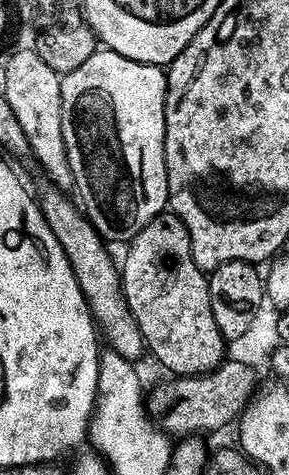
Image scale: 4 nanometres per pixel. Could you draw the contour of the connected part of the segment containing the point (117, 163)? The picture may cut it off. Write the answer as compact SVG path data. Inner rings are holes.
M105 47L95 48L92 55L88 55L88 59L84 59L84 63L80 63L80 67L76 67L76 71L65 74L62 77L62 131L64 133L64 147L68 157L68 167L72 169L72 179L74 180L73 192L78 193L77 200L80 202L81 208L84 210L85 216L92 222L94 229L107 242L122 241L121 243L129 243L132 238L139 233L148 223L152 223L152 219L156 214L163 212L167 208L170 196L168 195L168 171L166 170L166 160L164 159L164 135L166 134L166 74L167 70L161 65L149 65L148 63L140 63L136 59L128 59L124 55L120 55L116 51Z

